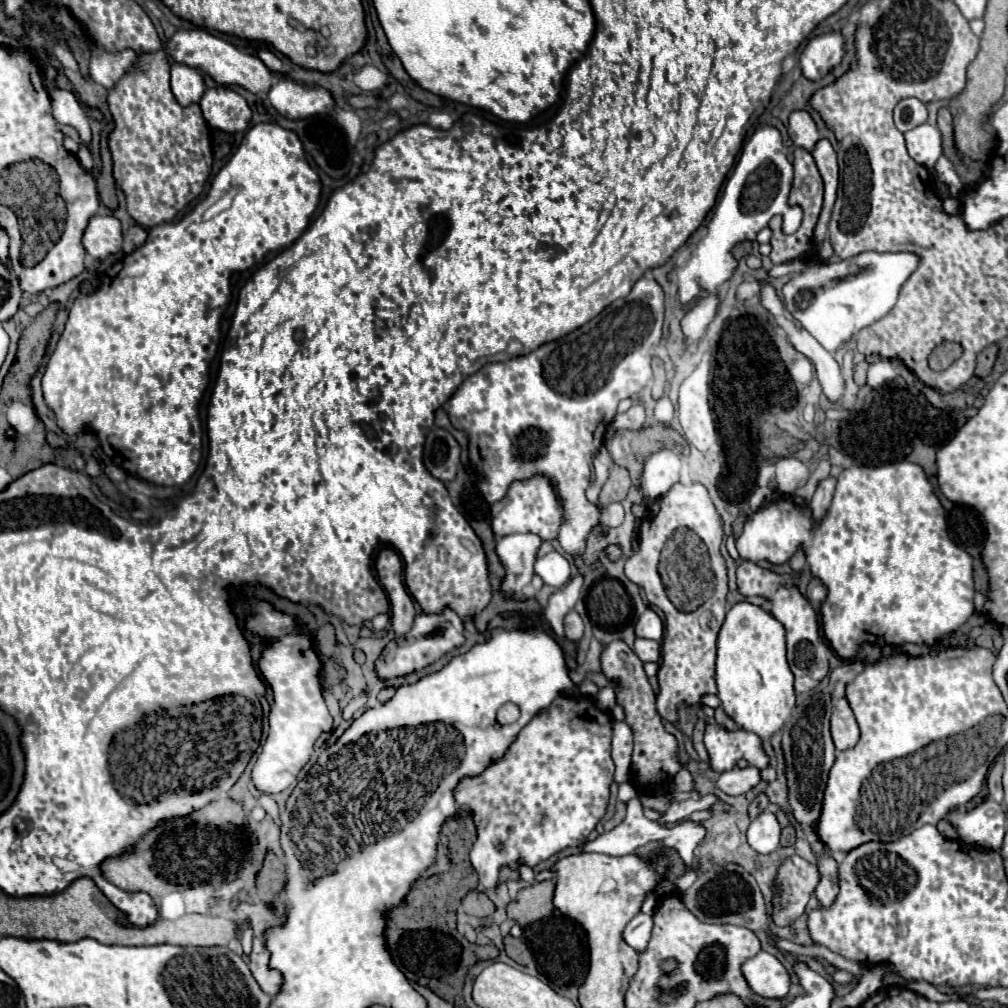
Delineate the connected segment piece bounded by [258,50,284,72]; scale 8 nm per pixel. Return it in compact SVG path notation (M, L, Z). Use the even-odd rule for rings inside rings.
M258 50L258 56L262 58L262 62L266 64L268 70L272 70L272 72L282 72L282 70L284 70L282 62L280 62L270 50Z

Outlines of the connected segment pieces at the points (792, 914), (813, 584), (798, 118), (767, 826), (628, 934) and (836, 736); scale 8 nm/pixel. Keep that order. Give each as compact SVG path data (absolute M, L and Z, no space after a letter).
M790 856L780 866L776 878L780 892L774 898L774 914L772 914L774 924L786 926L792 920L796 920L804 912L818 882L820 870L816 864L810 864L798 856Z
M810 578L808 586L806 586L806 598L808 598L808 602L812 604L812 608L818 612L822 600L826 598L826 588L824 588L824 584L822 584L820 580L816 580L816 578Z
M792 110L788 118L788 136L796 146L802 146L806 150L812 150L812 146L818 142L820 134L816 130L816 122L812 120L808 110Z
M770 810L760 812L750 828L748 828L748 844L760 852L760 854L770 854L780 846L780 824L776 820L776 814Z
M640 912L626 924L622 938L628 946L632 946L636 952L640 952L640 950L644 950L644 946L650 940L650 930L652 930L652 916Z
M846 698L834 704L830 726L832 726L832 740L836 750L848 750L856 746L856 742L860 740L860 730Z

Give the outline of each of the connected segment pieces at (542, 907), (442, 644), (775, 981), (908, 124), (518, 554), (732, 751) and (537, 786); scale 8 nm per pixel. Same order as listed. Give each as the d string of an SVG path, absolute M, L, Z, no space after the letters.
M552 880L536 882L528 888L522 888L518 896L508 904L506 914L510 920L526 926L530 922L542 920L550 916L554 910L552 906Z
M444 608L438 614L418 614L414 618L412 628L404 636L396 636L386 644L382 654L378 656L374 670L380 680L394 680L398 676L408 676L418 670L424 670L426 666L434 664L448 652L460 648L466 642L464 638L464 620L452 610Z
M760 952L744 962L742 970L750 988L762 998L784 998L790 990L790 972L768 952Z
M916 98L900 100L894 108L894 124L900 132L908 132L926 122L926 106Z
M510 534L498 538L496 552L506 568L506 578L502 590L516 598L522 596L522 588L530 584L534 574L534 562L538 548L542 546L542 538L538 534Z
M708 724L704 732L704 744L710 754L710 764L718 772L732 770L742 758L756 768L768 768L770 764L770 756L764 752L762 738L746 730L728 732L718 724Z
M580 696L580 698L556 698L548 708L544 708L542 712L538 712L516 736L516 740L510 744L510 748L498 758L494 760L490 766L486 766L480 774L476 776L466 776L462 778L456 788L454 788L454 800L456 802L462 802L462 804L468 804L472 814L474 814L474 822L476 826L482 830L478 832L478 840L476 844L472 846L470 850L470 862L474 866L474 870L478 872L478 878L480 878L480 884L484 888L494 888L496 882L498 882L498 870L502 864L508 864L510 868L516 866L518 858L522 858L528 866L536 866L538 862L542 860L548 860L552 858L554 854L562 852L564 848L570 848L570 846L578 846L586 840L586 836L594 830L594 826L598 824L598 820L604 816L606 812L606 804L608 804L608 796L610 796L610 782L612 782L612 776L614 776L614 762L610 758L610 738L612 738L612 730L610 730L610 714L602 712L596 708L594 700L590 696Z

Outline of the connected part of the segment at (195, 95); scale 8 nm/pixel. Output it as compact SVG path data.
M172 64L172 68L170 68L170 86L172 86L172 94L180 106L200 102L204 90L206 90L202 74L194 68L180 66L180 64Z

